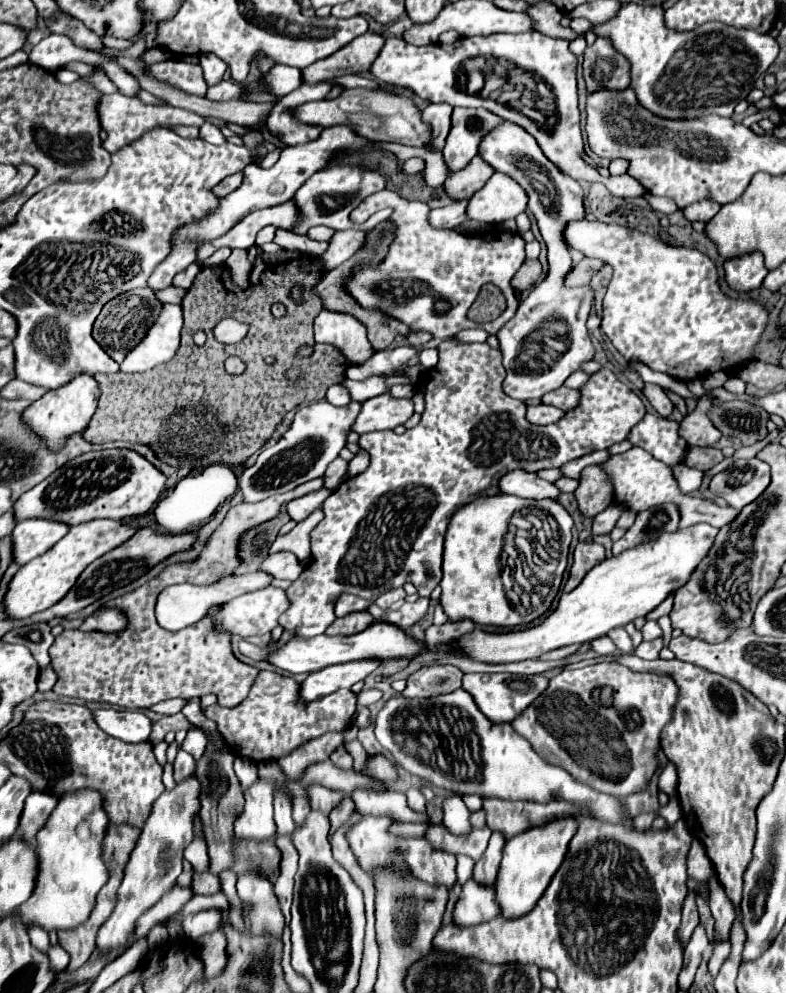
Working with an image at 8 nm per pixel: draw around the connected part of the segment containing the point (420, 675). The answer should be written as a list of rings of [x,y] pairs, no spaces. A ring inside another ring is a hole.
[[[431,664],[411,674],[403,696],[407,698],[431,698],[439,694],[449,694],[451,690],[461,688],[463,672],[447,664]]]

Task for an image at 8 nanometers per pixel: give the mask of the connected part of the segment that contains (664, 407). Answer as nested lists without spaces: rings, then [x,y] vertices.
[[[645,384],[643,386],[643,394],[647,396],[647,400],[651,402],[651,406],[663,416],[663,418],[669,418],[671,416],[671,410],[673,410],[673,402],[669,400],[669,396],[665,394],[665,390],[657,384]]]

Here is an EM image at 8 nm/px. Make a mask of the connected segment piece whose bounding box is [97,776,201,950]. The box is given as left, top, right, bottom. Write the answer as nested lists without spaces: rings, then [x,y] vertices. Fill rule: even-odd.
[[[193,776],[185,782],[179,782],[173,790],[163,792],[147,818],[147,824],[141,830],[137,846],[131,852],[131,858],[125,866],[123,882],[117,890],[117,904],[107,922],[99,928],[97,946],[99,950],[115,950],[131,938],[131,930],[139,920],[139,914],[145,914],[159,898],[175,886],[177,876],[181,874],[181,858],[185,846],[193,840],[193,816],[199,812],[199,780]]]

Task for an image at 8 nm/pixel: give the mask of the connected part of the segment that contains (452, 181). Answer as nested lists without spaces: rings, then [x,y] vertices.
[[[475,156],[463,170],[445,180],[443,192],[451,200],[467,200],[493,176],[493,172],[495,170],[487,162],[483,162],[483,158]]]

